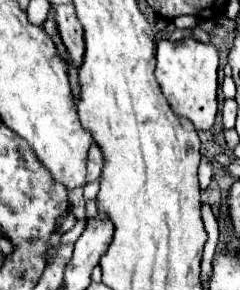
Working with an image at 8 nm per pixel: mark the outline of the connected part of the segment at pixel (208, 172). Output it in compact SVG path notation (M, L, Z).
M202 156L198 167L198 180L201 190L206 189L212 180L212 165L204 156Z

